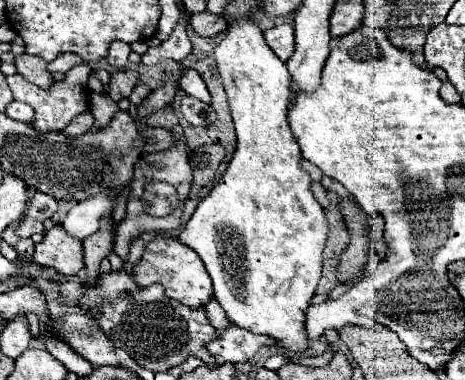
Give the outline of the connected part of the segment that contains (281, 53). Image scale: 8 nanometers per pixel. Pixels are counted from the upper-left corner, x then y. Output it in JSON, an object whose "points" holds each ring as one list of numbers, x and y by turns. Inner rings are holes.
{"points":[[284,23,284,25,276,25,268,31,264,31,264,39,268,43,268,47,278,55,280,61,288,61,294,53,294,29,292,25]]}

